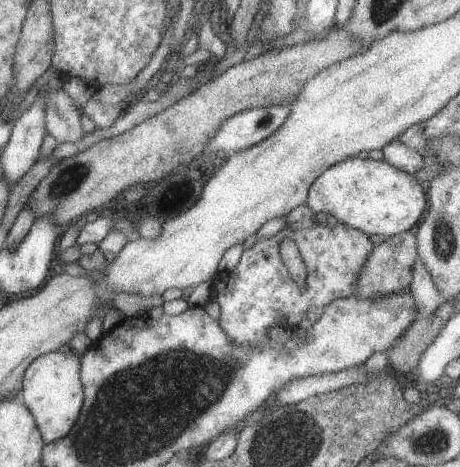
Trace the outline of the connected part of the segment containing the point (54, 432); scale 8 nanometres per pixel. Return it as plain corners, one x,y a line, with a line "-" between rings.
61,349
39,357
28,368
24,378
21,400
33,411
44,435
45,444
69,436
81,416
84,404
84,386
81,382
81,355
75,350

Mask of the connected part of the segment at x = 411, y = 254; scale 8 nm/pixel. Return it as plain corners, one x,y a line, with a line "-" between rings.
414,230
385,237
383,242
373,245
369,258
365,260
365,266
361,266
361,274
357,276
357,292
354,296
373,298
409,290
415,258
418,256

